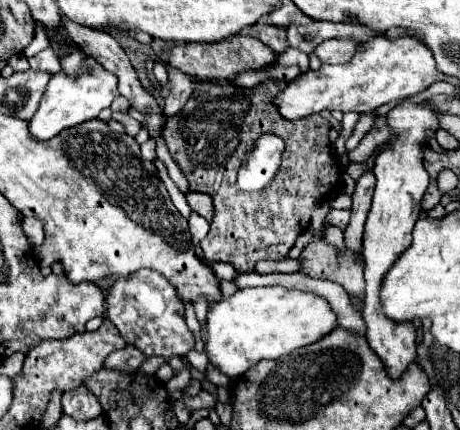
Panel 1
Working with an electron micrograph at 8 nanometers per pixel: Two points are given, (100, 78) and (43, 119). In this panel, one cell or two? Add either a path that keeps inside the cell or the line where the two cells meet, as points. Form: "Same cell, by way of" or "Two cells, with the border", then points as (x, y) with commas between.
Same cell, by way of (60, 107), (47, 119)

